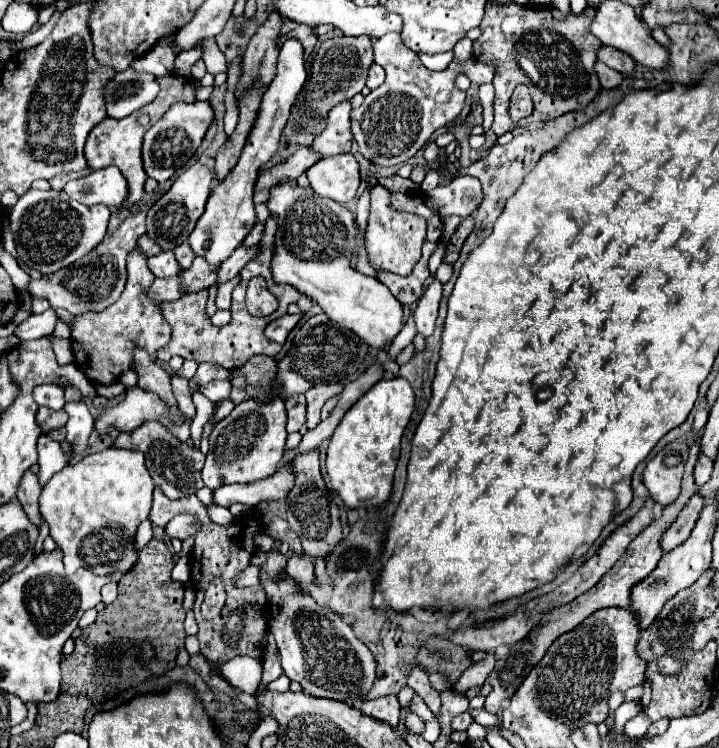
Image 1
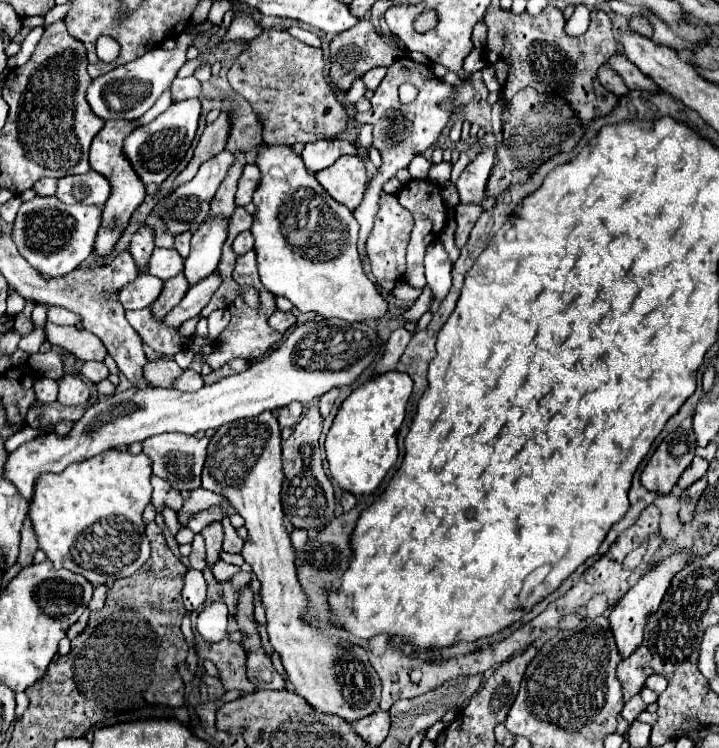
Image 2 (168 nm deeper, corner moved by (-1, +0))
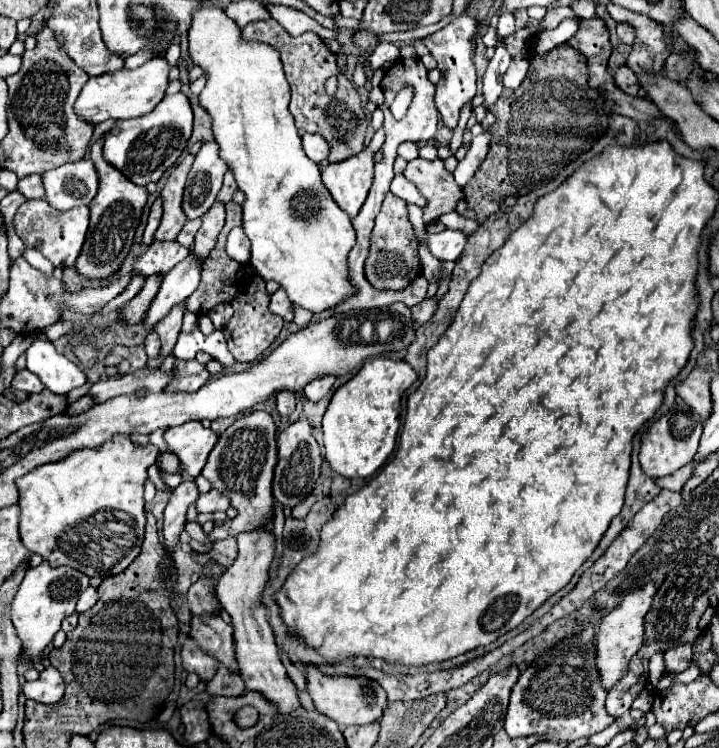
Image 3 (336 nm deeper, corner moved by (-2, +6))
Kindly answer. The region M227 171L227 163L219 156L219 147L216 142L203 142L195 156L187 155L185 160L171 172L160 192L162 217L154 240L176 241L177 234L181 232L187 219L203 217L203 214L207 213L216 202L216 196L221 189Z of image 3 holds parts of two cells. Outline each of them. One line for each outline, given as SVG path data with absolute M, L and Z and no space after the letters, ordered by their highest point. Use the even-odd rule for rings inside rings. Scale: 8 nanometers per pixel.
M203 142L194 156L184 187L182 208L188 220L203 217L211 209L227 171L227 163L219 156L217 143Z
M187 155L171 172L163 190L160 192L162 198L162 217L157 228L154 240L158 241L176 241L177 234L181 232L187 215L182 208L184 198L184 187L189 171L192 169L194 155Z

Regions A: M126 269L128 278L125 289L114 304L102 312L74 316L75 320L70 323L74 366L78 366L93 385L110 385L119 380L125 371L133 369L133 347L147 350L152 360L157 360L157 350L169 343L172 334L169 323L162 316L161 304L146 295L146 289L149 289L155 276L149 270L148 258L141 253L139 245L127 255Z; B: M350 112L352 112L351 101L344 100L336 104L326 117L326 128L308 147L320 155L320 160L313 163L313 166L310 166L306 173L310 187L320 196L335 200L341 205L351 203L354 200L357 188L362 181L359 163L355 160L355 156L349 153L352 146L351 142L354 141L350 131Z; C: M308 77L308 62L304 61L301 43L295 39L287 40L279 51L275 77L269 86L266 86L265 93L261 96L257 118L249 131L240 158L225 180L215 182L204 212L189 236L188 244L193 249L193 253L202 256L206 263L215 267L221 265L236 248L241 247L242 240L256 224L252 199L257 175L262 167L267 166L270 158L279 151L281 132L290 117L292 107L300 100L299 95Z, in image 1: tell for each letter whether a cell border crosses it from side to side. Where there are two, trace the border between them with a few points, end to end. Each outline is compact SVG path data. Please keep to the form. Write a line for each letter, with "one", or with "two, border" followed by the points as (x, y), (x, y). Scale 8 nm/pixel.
A: one
B: two, border (348, 153), (341, 152), (320, 157)
C: one

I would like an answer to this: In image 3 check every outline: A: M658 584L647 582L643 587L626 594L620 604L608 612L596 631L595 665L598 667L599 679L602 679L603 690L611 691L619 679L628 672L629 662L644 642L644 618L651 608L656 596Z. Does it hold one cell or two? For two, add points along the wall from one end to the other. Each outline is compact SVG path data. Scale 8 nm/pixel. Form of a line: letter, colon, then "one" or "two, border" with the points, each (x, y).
A: one

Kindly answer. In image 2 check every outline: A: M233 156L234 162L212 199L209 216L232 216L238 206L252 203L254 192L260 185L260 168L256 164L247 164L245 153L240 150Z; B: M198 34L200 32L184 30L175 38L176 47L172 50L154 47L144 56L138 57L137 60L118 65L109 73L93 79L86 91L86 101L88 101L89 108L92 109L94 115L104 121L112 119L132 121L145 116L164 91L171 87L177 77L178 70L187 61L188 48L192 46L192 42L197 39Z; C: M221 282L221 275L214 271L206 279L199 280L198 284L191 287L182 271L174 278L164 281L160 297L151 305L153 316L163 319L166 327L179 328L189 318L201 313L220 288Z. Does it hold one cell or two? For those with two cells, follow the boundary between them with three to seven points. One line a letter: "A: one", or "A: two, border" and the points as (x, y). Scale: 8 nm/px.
A: two, border (246, 163), (243, 166), (234, 192), (236, 207)
B: one
C: two, border (191, 287), (181, 300), (162, 318)

